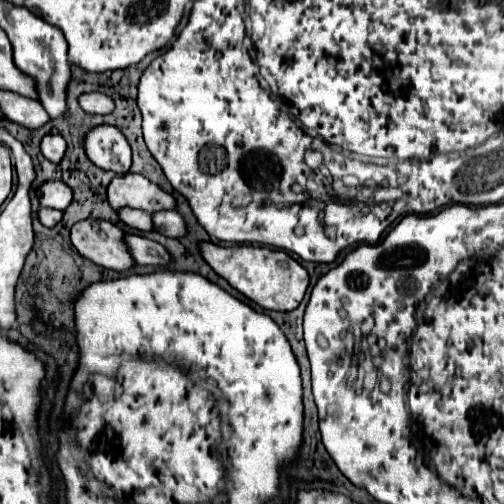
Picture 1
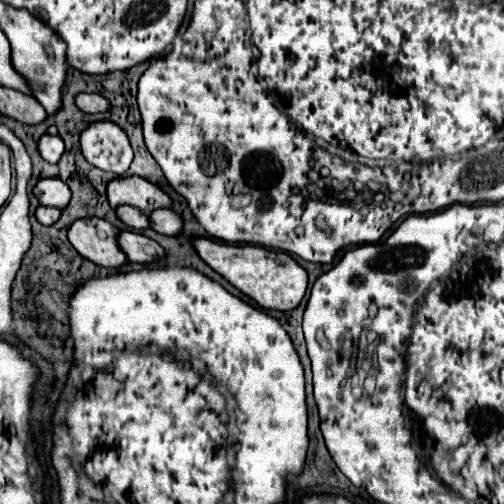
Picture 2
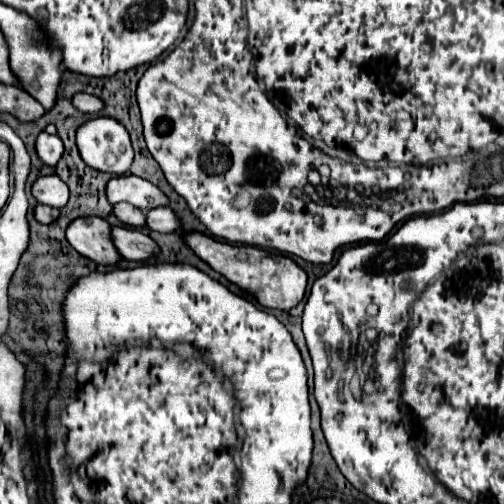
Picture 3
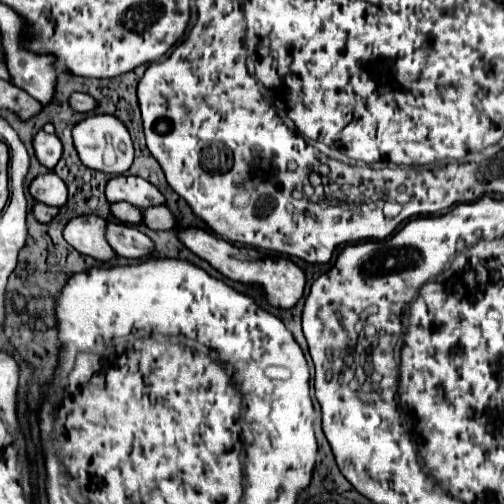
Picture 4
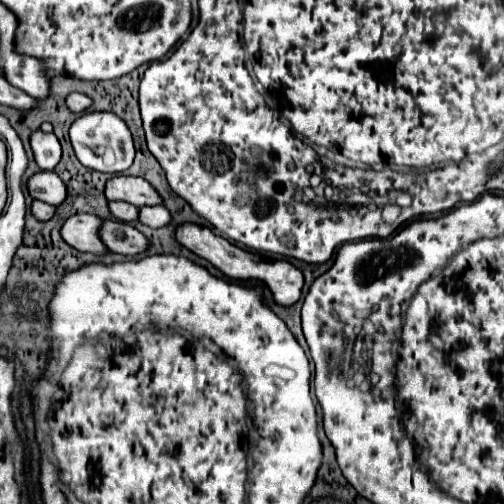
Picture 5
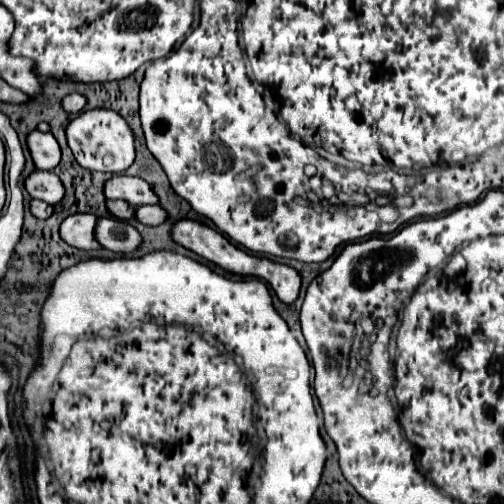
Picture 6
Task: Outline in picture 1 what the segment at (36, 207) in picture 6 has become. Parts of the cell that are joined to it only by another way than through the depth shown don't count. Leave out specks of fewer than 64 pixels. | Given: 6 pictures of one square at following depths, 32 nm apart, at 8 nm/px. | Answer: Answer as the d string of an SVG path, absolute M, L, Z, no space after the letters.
M40 208L38 210L38 220L44 224L44 226L54 226L62 220L62 212L60 210L54 210L54 208Z

